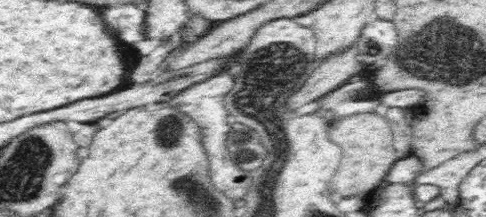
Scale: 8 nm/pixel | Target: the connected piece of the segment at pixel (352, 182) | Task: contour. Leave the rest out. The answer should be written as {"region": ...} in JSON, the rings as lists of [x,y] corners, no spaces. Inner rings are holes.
{"region":[[[362,112],[359,115],[353,115],[353,117],[343,117],[339,121],[333,121],[333,141],[337,141],[341,145],[342,159],[341,163],[329,184],[329,190],[338,192],[340,188],[343,188],[343,195],[355,195],[357,191],[363,191],[361,197],[367,197],[365,201],[369,201],[369,197],[375,195],[375,189],[379,183],[384,179],[387,171],[394,165],[400,156],[393,146],[393,131],[389,127],[389,121],[386,117],[379,117],[374,112]]]}

